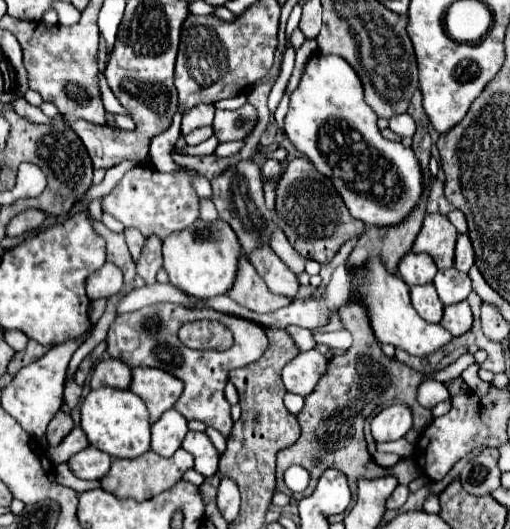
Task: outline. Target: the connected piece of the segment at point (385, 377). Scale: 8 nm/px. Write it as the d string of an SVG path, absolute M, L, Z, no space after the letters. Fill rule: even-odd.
M357 297L349 299L349 303L339 309L339 319L343 327L353 335L353 345L343 355L331 357L327 361L327 373L317 383L315 391L305 397L303 411L297 415L301 437L295 441L295 445L281 449L277 455L277 490L299 501L313 493L315 483L325 469L335 467L347 477L352 489L353 507L357 501L357 477L375 479L379 475L393 475L401 485L409 485L421 475L421 469L409 457L401 459L393 469L383 469L369 455L363 435L363 421L377 409L379 399L409 399L409 407L413 407L415 419L433 419L433 415L417 403L417 387L423 381L423 373L387 357L381 351L381 343L375 339L369 323L367 309ZM291 465L301 465L311 473L311 483L302 493L289 491L284 483L285 469Z

